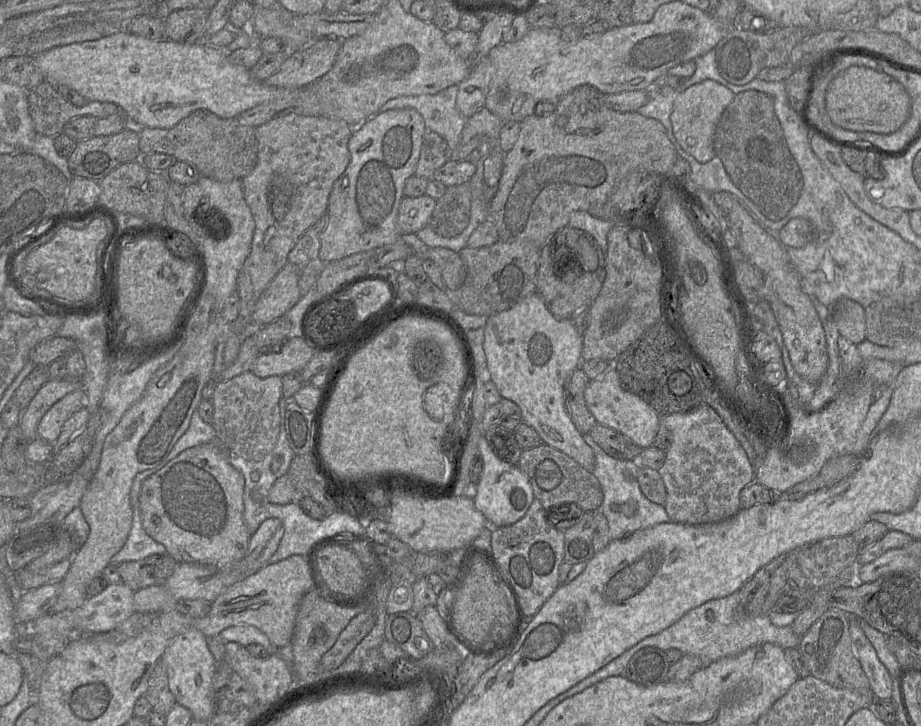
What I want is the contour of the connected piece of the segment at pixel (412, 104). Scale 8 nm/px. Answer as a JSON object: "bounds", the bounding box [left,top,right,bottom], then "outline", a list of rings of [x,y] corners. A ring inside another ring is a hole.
{"bounds":[379,85,467,152],"outline":[[[452,85],[436,94],[400,96],[388,100],[379,113],[404,108],[416,110],[423,117],[426,131],[440,135],[453,152],[467,121],[457,109],[457,94],[458,85]]]}

